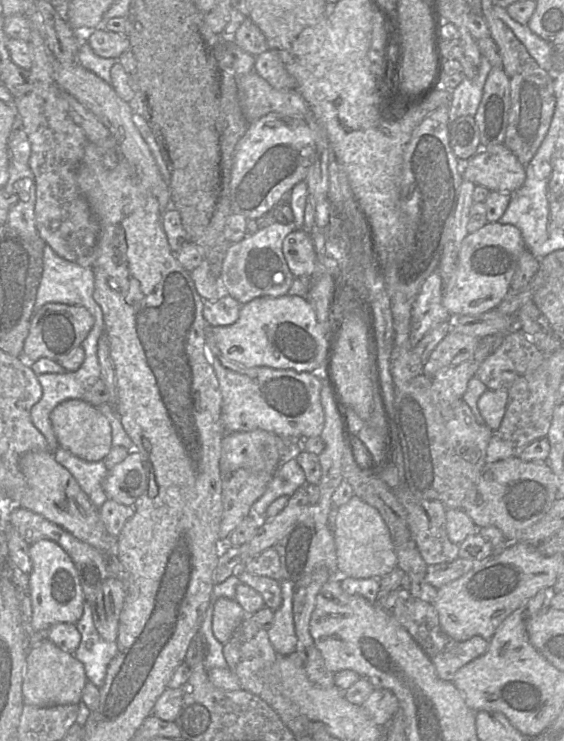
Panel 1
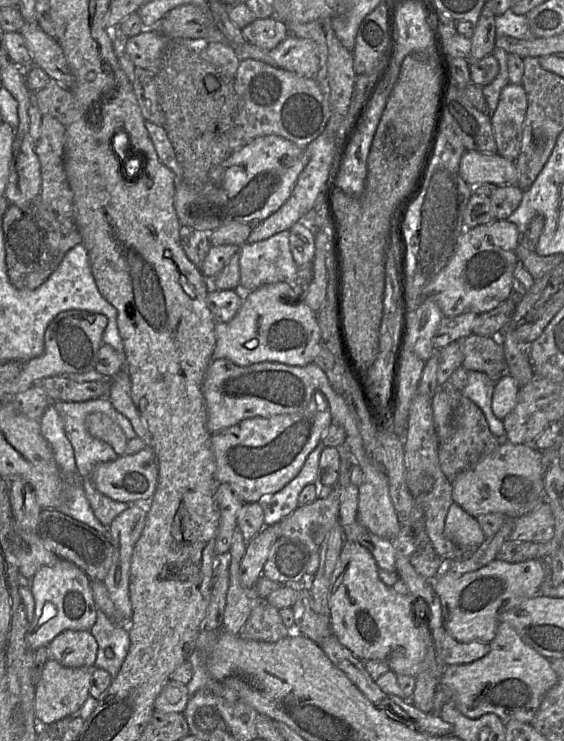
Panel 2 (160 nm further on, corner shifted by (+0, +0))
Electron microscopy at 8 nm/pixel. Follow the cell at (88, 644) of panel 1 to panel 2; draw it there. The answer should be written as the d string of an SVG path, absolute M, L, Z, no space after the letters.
M101 609L90 629L98 643L94 667L104 669L114 678L117 676L130 647L128 631L111 620Z

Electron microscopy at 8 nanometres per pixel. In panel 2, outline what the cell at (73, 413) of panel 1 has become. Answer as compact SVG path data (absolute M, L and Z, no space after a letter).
M101 412L91 413L85 419L85 426L92 437L111 445L118 456L124 455L128 439L109 416Z

